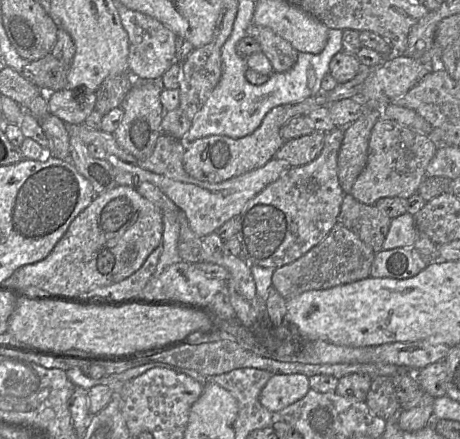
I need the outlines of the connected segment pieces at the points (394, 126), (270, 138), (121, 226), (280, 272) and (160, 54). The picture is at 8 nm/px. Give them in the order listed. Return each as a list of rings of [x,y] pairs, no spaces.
[[[381,116],[370,134],[367,163],[355,180],[350,194],[366,205],[373,205],[385,197],[409,198],[425,179],[426,168],[437,149],[428,136]]]
[[[320,92],[300,103],[275,107],[264,117],[260,126],[252,134],[243,138],[233,139],[215,135],[197,139],[186,145],[183,167],[193,178],[211,183],[220,183],[262,167],[274,158],[276,152],[284,144],[281,129],[290,119],[299,115],[307,115],[319,107],[329,105],[324,93]]]
[[[118,185],[95,195],[91,204],[72,221],[64,236],[45,259],[17,269],[4,283],[27,294],[53,292],[85,295],[94,288],[116,284],[135,273],[162,242],[163,228],[163,214],[151,201],[132,187]]]
[[[337,222],[319,244],[294,262],[275,269],[272,286],[288,300],[309,290],[328,289],[362,280],[369,277],[375,254],[355,233]]]
[[[114,2],[129,39],[128,73],[139,82],[156,82],[175,63],[177,36],[151,16]]]

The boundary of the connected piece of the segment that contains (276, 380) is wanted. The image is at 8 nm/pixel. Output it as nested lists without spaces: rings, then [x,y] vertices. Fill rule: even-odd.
[[[274,374],[263,387],[259,400],[271,412],[279,412],[302,399],[309,389],[309,377],[304,374]]]

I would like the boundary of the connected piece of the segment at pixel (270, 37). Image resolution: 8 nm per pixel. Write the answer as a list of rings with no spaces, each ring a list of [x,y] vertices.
[[[252,23],[247,28],[247,36],[253,37],[259,43],[261,52],[272,65],[273,72],[286,72],[295,65],[299,52],[272,30]]]

